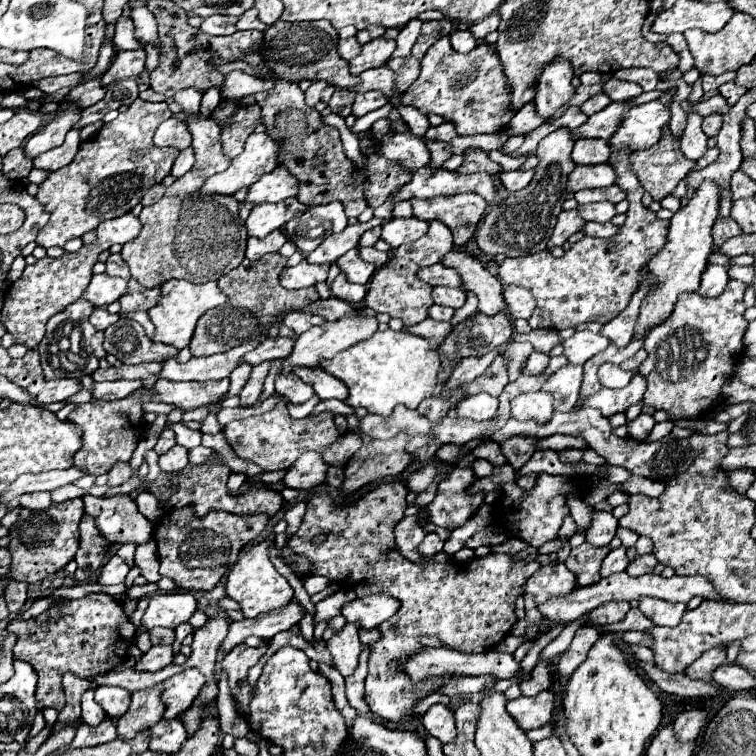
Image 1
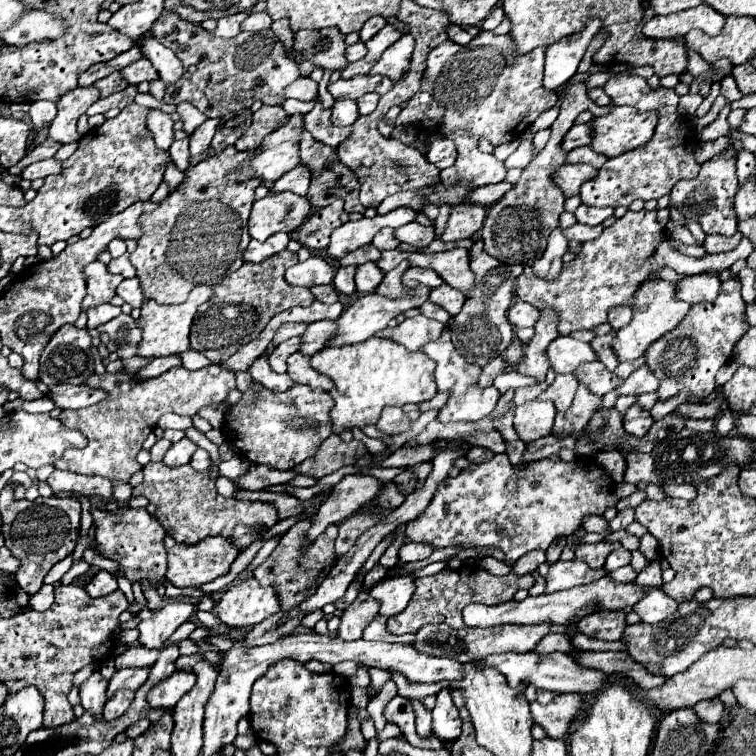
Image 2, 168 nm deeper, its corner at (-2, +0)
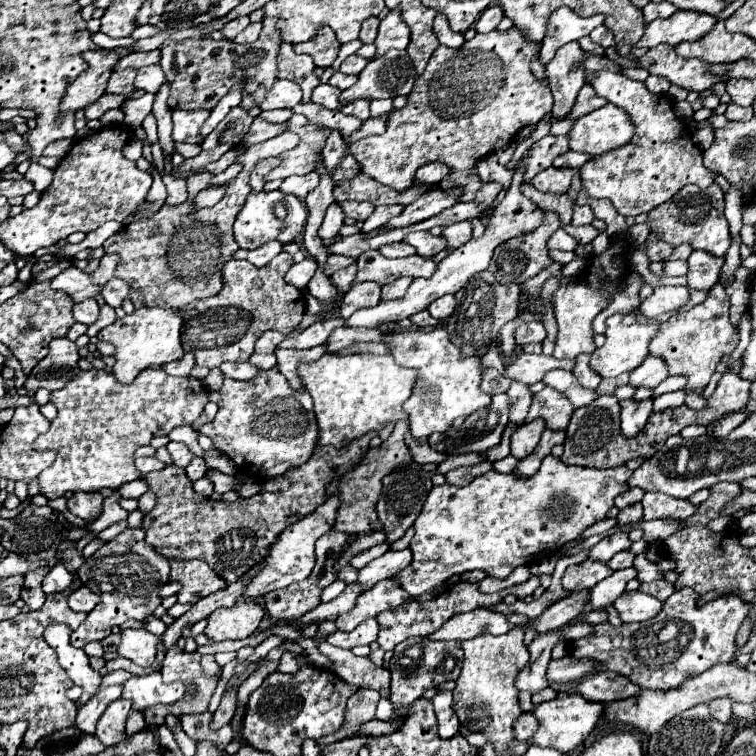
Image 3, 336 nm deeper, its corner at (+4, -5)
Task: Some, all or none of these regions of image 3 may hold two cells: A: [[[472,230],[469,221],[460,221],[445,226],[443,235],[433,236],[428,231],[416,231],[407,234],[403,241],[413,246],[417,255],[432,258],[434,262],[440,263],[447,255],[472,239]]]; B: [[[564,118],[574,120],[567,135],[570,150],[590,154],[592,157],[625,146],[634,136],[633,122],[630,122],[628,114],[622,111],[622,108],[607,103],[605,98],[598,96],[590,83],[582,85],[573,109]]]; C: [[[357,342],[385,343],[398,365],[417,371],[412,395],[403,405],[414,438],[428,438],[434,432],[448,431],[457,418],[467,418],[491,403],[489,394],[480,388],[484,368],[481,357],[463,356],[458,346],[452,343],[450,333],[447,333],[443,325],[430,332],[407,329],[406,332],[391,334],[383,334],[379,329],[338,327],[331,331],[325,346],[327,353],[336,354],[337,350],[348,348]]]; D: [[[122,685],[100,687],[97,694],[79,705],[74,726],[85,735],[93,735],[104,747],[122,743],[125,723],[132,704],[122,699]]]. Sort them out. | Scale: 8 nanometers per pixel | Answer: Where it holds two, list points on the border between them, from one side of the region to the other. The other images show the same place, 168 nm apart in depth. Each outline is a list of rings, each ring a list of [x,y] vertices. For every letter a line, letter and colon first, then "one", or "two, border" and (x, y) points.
A: two, border (443, 235), (446, 240), (446, 246), (431, 257)
B: two, border (606, 103), (590, 111), (574, 120)
C: one
D: two, border (120, 698), (114, 699), (103, 710), (96, 722), (93, 734)

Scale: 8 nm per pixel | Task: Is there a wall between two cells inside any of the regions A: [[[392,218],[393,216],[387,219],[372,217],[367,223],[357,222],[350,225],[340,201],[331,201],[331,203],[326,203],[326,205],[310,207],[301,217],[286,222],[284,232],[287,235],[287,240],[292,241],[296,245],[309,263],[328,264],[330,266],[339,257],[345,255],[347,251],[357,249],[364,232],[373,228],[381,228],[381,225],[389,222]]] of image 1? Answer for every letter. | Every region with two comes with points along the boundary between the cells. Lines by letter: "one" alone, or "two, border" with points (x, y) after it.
A: two, border (349, 224), (342, 230), (330, 234), (305, 256)

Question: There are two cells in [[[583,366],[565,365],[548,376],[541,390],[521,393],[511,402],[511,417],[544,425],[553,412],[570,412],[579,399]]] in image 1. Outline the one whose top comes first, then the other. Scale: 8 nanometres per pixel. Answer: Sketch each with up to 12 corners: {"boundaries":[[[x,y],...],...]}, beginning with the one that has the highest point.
{"boundaries":[[[565,365],[541,391],[553,412],[570,412],[579,399],[583,366]],[[541,390],[511,402],[511,417],[544,425],[553,417],[553,396]]]}

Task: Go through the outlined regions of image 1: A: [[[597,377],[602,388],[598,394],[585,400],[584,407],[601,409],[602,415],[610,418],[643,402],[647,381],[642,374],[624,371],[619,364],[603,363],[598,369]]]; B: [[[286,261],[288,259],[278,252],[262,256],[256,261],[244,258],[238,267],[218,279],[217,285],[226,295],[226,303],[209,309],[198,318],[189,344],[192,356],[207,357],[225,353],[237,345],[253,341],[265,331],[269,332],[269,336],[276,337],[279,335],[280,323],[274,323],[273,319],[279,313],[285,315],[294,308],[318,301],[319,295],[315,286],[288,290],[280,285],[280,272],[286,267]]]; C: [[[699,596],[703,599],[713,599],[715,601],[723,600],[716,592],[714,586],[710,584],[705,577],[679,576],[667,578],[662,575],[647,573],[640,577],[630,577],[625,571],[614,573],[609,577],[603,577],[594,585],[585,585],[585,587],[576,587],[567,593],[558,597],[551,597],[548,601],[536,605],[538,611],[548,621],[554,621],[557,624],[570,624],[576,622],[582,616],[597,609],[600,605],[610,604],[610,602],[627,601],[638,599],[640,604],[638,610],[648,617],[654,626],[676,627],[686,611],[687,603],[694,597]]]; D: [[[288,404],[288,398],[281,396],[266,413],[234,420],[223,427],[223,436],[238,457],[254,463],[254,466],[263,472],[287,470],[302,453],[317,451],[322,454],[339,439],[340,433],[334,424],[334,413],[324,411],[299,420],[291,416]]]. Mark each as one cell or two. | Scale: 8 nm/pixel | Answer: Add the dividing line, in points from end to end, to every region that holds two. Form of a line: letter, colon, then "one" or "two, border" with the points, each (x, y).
A: two, border (635, 372), (621, 388), (607, 388), (605, 386), (602, 388)
B: one
C: two, border (638, 599), (643, 596), (651, 596), (686, 603)
D: one

